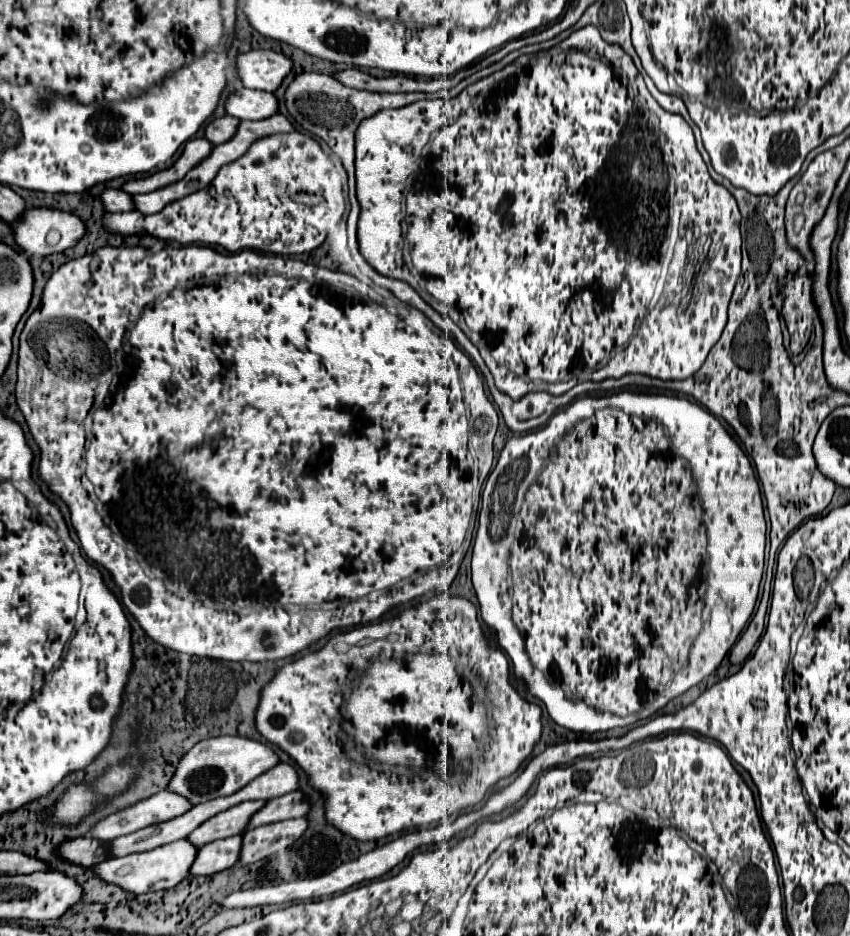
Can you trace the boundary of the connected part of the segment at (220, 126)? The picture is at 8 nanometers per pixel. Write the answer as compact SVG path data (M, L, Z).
M224 115L224 117L212 121L206 127L206 139L210 143L214 143L214 145L226 143L226 139L232 139L234 137L234 131L238 131L238 123L240 123L240 119L234 119L230 115Z

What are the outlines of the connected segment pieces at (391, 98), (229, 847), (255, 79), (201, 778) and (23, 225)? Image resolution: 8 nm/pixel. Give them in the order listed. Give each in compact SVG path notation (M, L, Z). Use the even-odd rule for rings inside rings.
M512 52L504 57L501 61L498 61L472 75L466 77L456 85L450 91L438 91L436 95L424 95L424 93L372 93L372 91L360 91L360 89L352 89L352 87L346 87L342 85L338 79L330 77L330 75L322 75L322 73L302 73L298 75L292 85L288 87L286 91L286 107L288 107L288 113L292 115L292 119L296 123L300 123L304 129L308 129L310 133L318 135L320 139L324 139L330 149L342 159L346 171L348 171L348 185L350 185L350 203L352 203L352 211L350 211L350 217L348 217L348 247L350 247L350 253L354 257L354 261L358 263L358 267L362 269L362 273L366 273L376 285L380 287L386 287L390 289L398 299L412 299L412 297L418 297L418 293L406 283L406 281L398 281L398 279L390 279L390 277L384 277L380 275L378 271L374 271L366 259L360 255L358 251L358 241L356 241L356 221L358 221L358 213L360 213L360 205L358 205L358 199L356 199L356 175L354 175L354 133L358 129L358 125L362 123L362 119L366 117L372 117L376 115L378 111L382 109L398 109L398 107L404 107L404 105L410 105L414 101L420 101L420 99L434 99L434 97L442 97L442 99L452 99L460 94L470 83L478 81L487 77L488 75L503 69L507 64L511 63L517 58L517 52Z
M228 837L214 843L208 843L206 847L200 847L198 857L190 869L190 875L214 875L218 871L230 869L240 855L242 837Z
M256 49L238 55L238 75L248 89L274 93L292 71L292 59L284 53Z
M228 735L212 737L212 739L204 739L202 743L196 743L182 757L168 789L188 797L194 805L198 805L198 803L204 803L204 801L210 801L216 797L236 793L238 789L242 789L252 779L256 779L258 775L262 775L264 771L272 769L278 763L280 763L278 755L266 743L238 737L238 735L236 737L232 737L232 735L230 737Z
M28 209L24 217L14 225L16 243L30 257L62 253L64 249L74 247L84 233L86 225L82 223L80 217L58 209ZM48 231L58 231L62 239L56 245L48 245L46 243Z

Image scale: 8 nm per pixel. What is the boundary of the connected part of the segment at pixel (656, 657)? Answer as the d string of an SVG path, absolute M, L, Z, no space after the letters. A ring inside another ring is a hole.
M624 389L605 397L580 397L576 401L572 401L566 409L554 413L554 417L546 423L546 427L540 427L540 429L524 433L524 435L514 435L506 441L494 471L486 479L486 487L482 493L478 533L476 533L474 549L472 549L474 551L472 553L472 583L474 583L478 603L480 603L482 621L494 633L498 647L502 651L506 651L506 655L510 657L514 677L524 683L526 691L532 697L540 699L546 705L548 715L554 723L558 723L560 727L566 727L570 731L576 731L576 733L596 733L596 731L608 731L612 727L632 725L632 721L628 721L628 717L634 715L636 711L642 711L642 707L646 707L646 703L650 703L650 699L654 699L654 695L662 695L662 691L668 689L666 701L670 701L670 699L686 693L690 687L698 685L702 679L706 679L710 673L714 673L718 669L718 665L728 655L728 651L732 649L732 645L736 643L738 635L742 633L742 629L746 627L750 615L754 612L758 589L760 589L760 579L762 579L762 567L764 567L764 545L766 545L766 519L764 519L760 487L758 487L754 469L752 469L746 453L740 449L740 445L734 441L734 437L724 429L724 425L710 411L706 411L702 405L698 405L696 401L690 401L686 397L641 393ZM674 447L690 463L690 467L686 467L686 461L674 453ZM698 491L700 491L700 497L704 503L704 523L706 525L702 523L702 505L698 501ZM510 507L520 507L522 531L516 533L516 539L510 529L510 517L512 517Z

